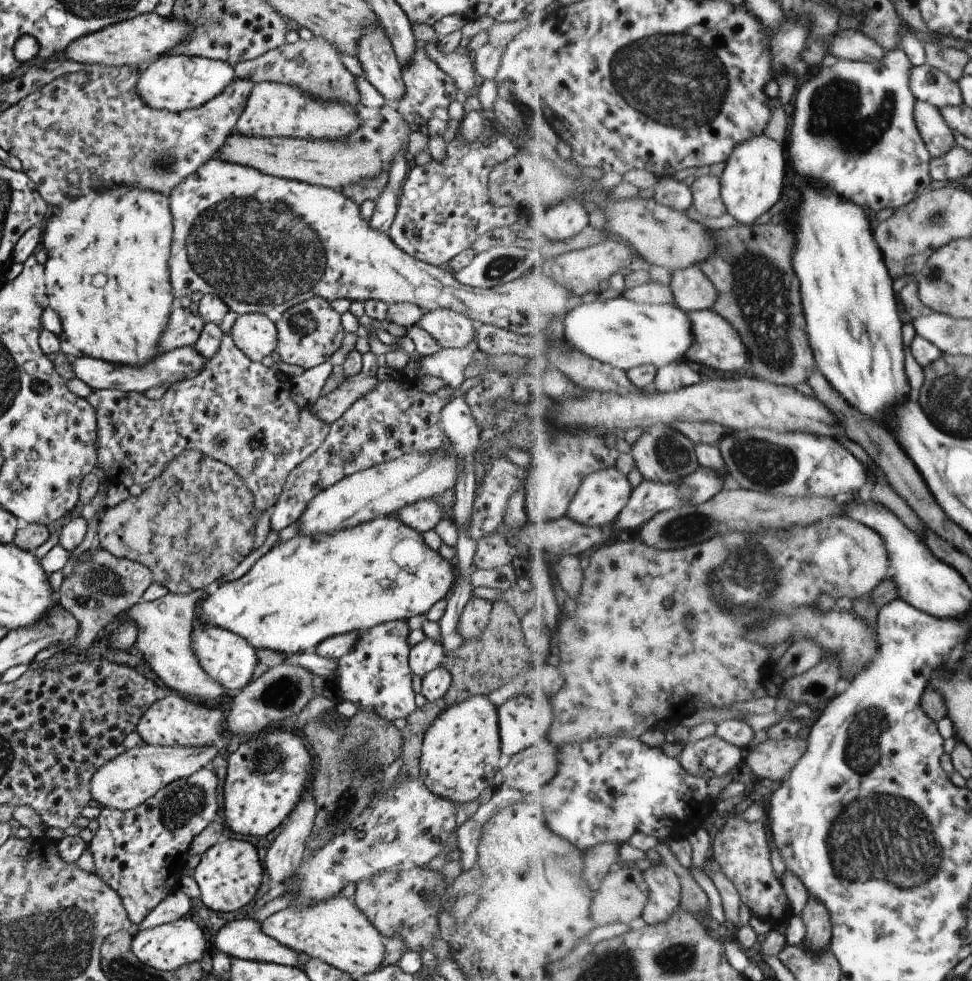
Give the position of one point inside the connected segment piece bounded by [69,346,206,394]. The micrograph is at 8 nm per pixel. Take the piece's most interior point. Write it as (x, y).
(169, 367)

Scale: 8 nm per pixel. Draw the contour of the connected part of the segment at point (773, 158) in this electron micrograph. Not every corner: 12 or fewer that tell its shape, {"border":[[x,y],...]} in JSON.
{"border":[[737,145],[720,176],[728,214],[752,225],[781,200],[787,146]]}

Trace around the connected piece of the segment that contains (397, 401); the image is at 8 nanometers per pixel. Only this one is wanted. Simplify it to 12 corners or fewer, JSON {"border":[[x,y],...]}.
{"border":[[377,381],[287,476],[269,530],[356,471],[447,450],[446,385]]}

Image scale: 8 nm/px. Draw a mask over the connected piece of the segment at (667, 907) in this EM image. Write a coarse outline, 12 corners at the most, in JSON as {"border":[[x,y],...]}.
{"border":[[660,861],[643,873],[650,895],[642,918],[667,924],[681,904],[681,880]]}

